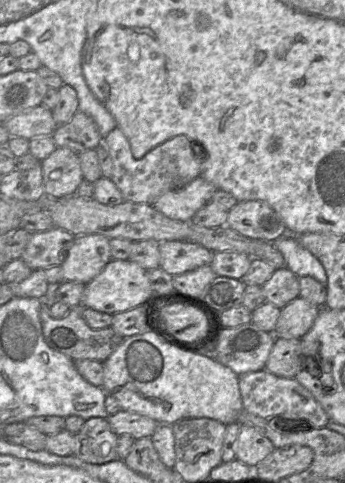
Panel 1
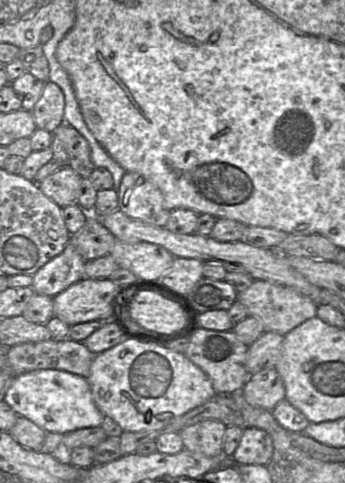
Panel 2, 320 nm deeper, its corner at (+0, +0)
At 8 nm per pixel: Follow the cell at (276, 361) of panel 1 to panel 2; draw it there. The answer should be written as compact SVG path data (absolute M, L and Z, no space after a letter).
M270 367L249 375L241 394L249 404L272 410L285 399L286 390L276 368Z

